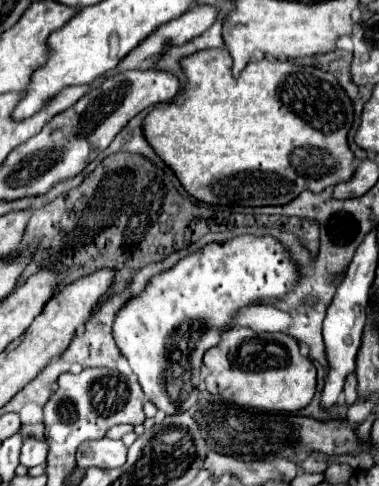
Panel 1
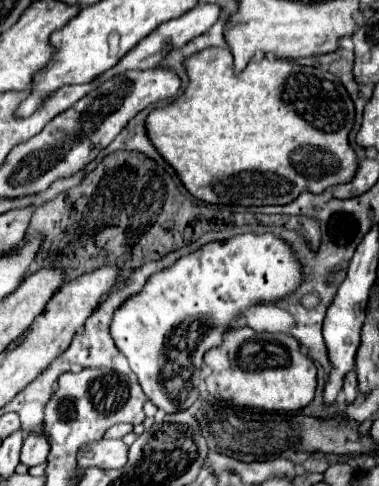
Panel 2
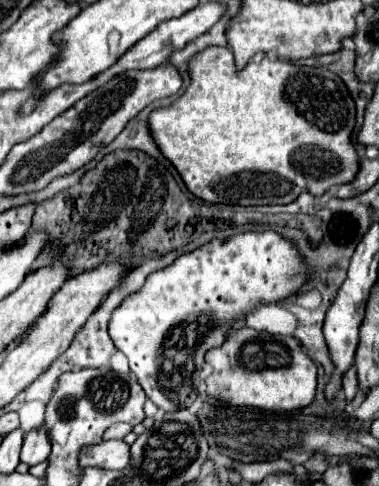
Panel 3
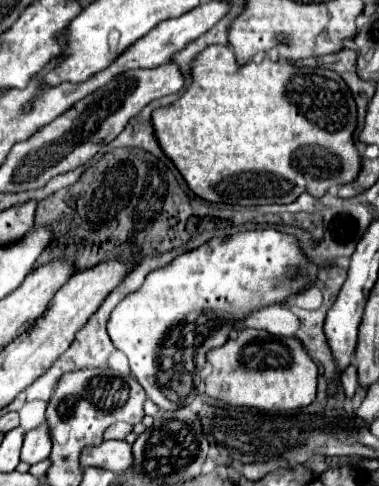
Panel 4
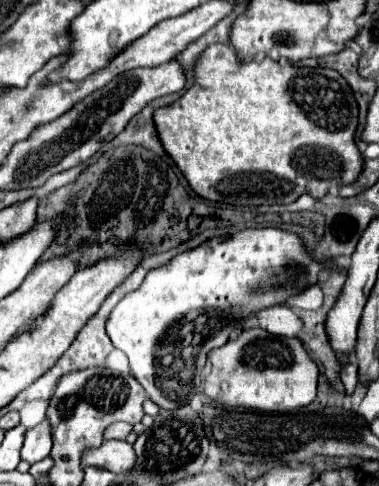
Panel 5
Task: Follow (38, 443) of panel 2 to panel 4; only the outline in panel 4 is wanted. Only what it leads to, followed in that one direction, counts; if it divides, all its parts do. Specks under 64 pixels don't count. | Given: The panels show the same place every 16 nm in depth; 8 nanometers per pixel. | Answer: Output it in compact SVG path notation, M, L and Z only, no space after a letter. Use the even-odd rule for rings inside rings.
M46 422L40 424L38 428L26 432L24 436L24 446L22 446L22 456L20 460L26 464L38 464L50 456L50 436L48 436L48 426Z

